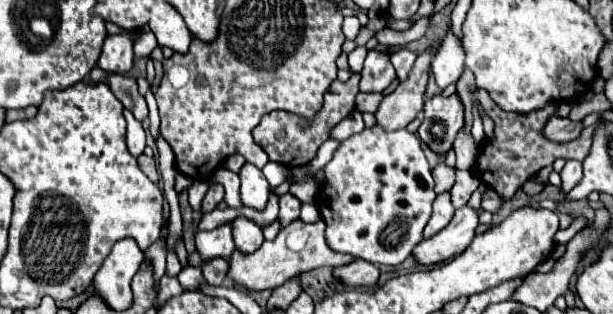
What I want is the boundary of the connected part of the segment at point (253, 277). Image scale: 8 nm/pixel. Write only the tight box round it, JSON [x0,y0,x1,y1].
[227,219,355,291]

